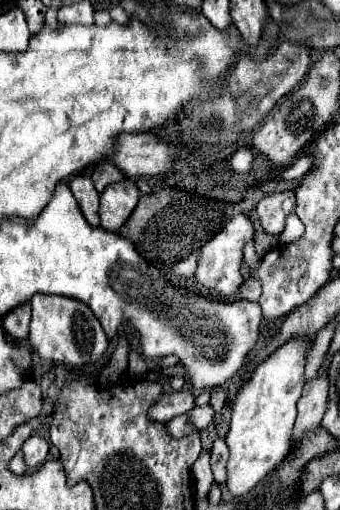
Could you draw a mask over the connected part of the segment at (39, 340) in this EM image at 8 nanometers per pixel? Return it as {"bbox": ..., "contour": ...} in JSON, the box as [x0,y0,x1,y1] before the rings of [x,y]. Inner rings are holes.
{"bbox":[28,293,108,367],"contour":[[[40,293],[34,295],[30,303],[32,303],[32,321],[28,341],[42,359],[80,367],[86,363],[94,363],[106,351],[108,337],[86,303],[62,295],[40,295]]]}

